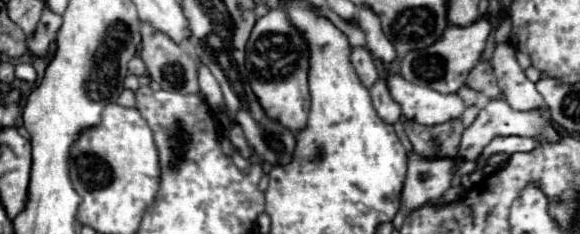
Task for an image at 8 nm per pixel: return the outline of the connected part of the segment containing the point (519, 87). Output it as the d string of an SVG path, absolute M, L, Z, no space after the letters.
M501 43L495 47L491 65L495 69L495 77L499 81L503 97L515 111L531 111L545 105L535 83L531 83L525 77L525 71L519 67L515 49L509 43Z

